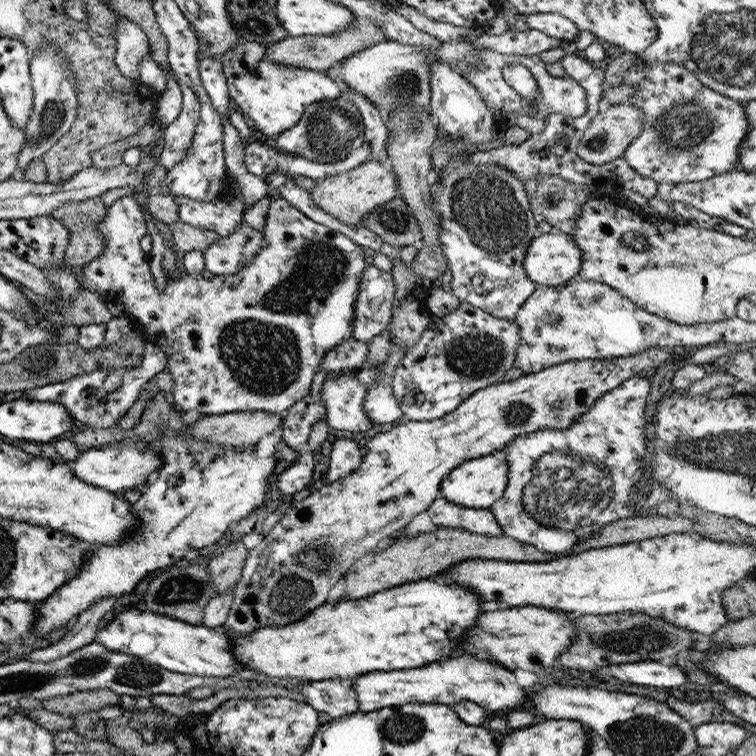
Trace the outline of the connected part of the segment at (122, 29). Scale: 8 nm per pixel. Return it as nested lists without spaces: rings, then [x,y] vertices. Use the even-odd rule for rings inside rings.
[[[119,17],[116,56],[114,63],[128,79],[143,80],[139,73],[140,61],[149,52],[149,40],[142,29],[126,17]]]

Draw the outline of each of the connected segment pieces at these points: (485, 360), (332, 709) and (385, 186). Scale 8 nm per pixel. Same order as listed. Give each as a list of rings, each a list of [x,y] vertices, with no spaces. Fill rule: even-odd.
[[[460,303],[454,312],[441,318],[432,317],[418,344],[405,352],[390,380],[404,420],[442,418],[477,390],[500,383],[513,367],[519,338],[514,321],[496,318],[470,303]]]
[[[351,680],[310,681],[293,688],[317,712],[326,712],[331,719],[350,716],[358,711],[356,691]]]
[[[373,159],[344,173],[317,180],[312,188],[311,197],[314,204],[334,216],[336,221],[350,227],[364,227],[367,214],[395,197],[395,177],[397,178],[389,163],[380,163]]]

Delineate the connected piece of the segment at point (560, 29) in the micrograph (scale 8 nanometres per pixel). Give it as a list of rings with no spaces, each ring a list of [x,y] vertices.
[[[554,13],[525,15],[529,30],[539,30],[552,38],[569,41],[579,34],[580,29],[566,17]]]

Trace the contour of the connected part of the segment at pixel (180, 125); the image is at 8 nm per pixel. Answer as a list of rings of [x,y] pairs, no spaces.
[[[184,87],[182,94],[183,108],[180,116],[176,118],[175,122],[165,125],[166,131],[161,139],[163,149],[159,154],[159,163],[167,170],[174,168],[186,157],[184,153],[192,147],[194,129],[196,129],[200,118],[198,95],[190,87]]]

